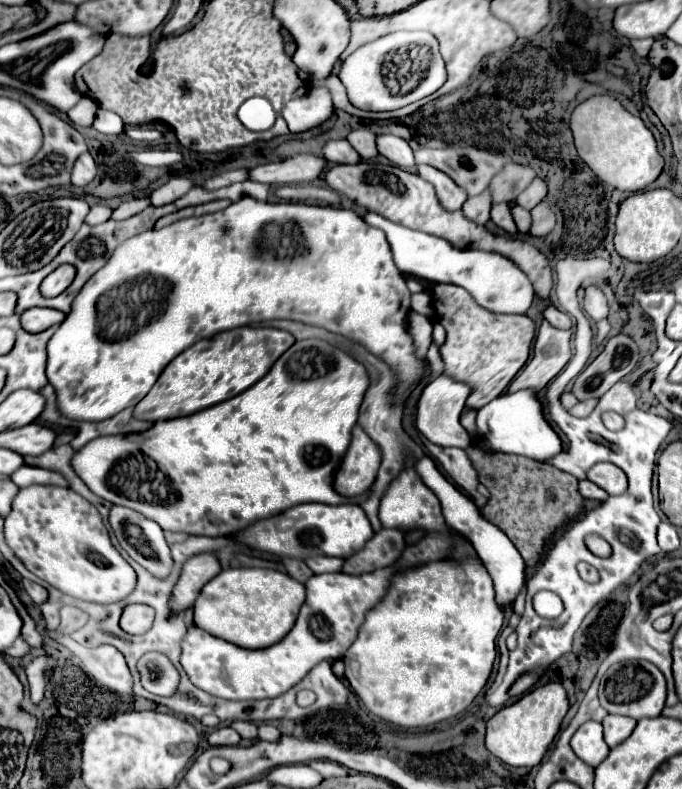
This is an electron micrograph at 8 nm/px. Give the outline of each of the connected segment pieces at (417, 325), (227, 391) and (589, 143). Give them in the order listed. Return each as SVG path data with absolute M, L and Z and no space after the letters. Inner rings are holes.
M411 311L411 315L409 315L409 333L413 335L413 341L415 341L415 347L419 349L417 351L419 355L425 355L427 347L431 345L431 329L433 327L431 327L429 319Z
M239 327L197 341L179 353L179 357L175 357L167 369L163 369L159 381L153 385L151 393L147 393L147 397L135 407L133 415L137 419L155 423L159 419L193 415L201 409L227 401L255 385L271 369L279 355L293 343L295 339L291 333L273 327Z
M595 95L577 105L571 117L571 131L579 157L603 183L621 191L645 189L663 171L665 159L657 151L653 133L645 127L641 117L629 113L613 95Z

